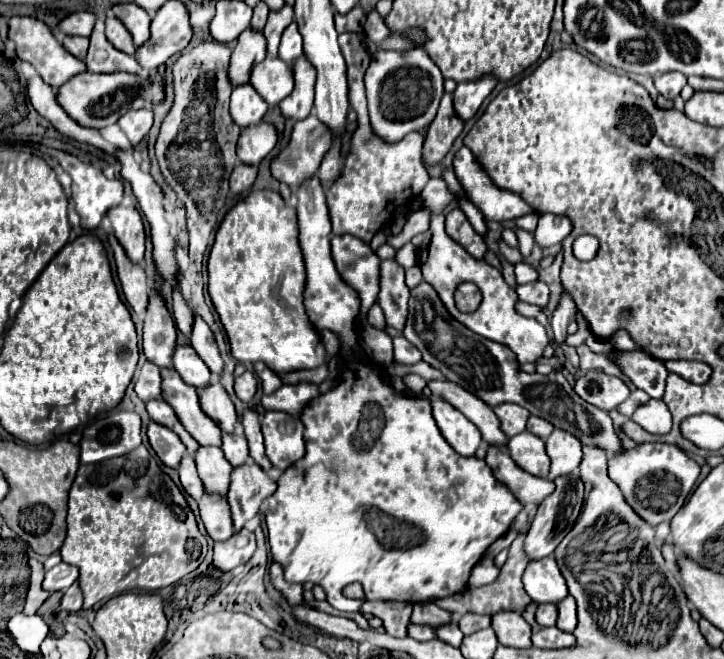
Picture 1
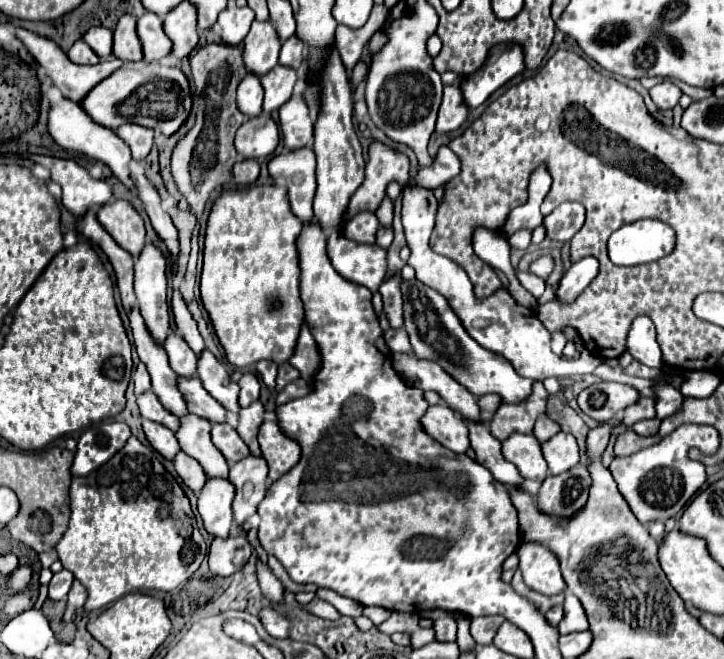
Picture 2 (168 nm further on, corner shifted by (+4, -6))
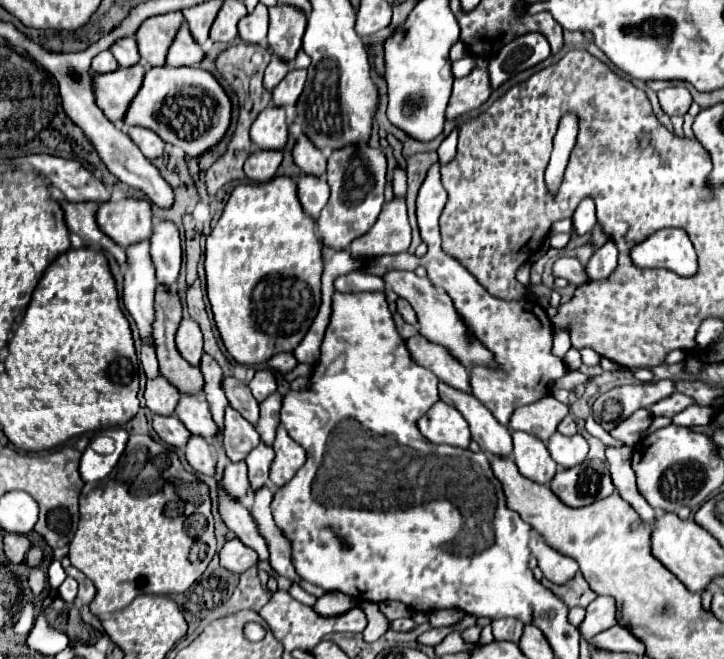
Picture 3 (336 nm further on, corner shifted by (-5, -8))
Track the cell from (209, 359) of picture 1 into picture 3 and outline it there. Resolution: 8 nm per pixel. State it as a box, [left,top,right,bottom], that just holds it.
[223,377,259,425]

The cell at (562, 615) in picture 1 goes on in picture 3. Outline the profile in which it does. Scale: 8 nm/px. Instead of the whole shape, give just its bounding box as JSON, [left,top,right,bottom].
[579,597,615,639]

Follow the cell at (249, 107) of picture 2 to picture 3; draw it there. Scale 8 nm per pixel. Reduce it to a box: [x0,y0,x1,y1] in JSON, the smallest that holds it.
[263,57,289,91]

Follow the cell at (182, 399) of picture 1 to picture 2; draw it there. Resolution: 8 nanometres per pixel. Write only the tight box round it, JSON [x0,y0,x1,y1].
[128,307,188,417]

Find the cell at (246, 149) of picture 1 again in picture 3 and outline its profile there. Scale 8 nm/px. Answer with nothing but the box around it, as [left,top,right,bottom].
[251,105,287,151]

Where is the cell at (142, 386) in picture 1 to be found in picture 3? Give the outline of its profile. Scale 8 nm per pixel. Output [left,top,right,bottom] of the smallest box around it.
[141,343,159,379]

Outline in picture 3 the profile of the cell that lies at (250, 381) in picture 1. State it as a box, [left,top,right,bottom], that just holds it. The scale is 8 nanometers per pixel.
[249,369,277,403]

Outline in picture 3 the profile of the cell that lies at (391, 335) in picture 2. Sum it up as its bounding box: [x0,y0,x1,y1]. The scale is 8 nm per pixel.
[393,313,417,339]

